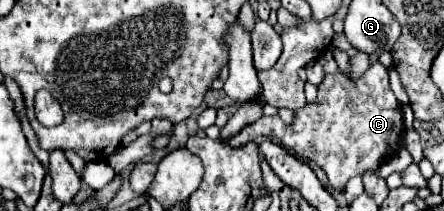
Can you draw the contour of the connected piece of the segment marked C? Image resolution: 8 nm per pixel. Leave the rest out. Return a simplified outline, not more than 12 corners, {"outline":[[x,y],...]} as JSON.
{"outline":[[376,61],[326,75],[290,125],[262,117],[226,143],[272,137],[342,191],[400,147],[402,107]]}

